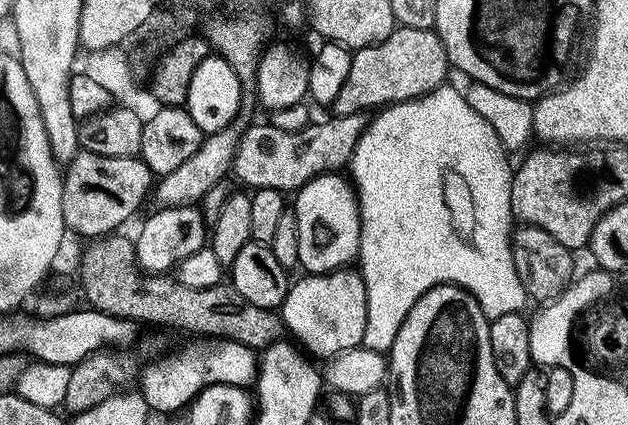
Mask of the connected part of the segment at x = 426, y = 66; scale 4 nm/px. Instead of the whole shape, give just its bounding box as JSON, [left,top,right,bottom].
[331,25,451,115]

